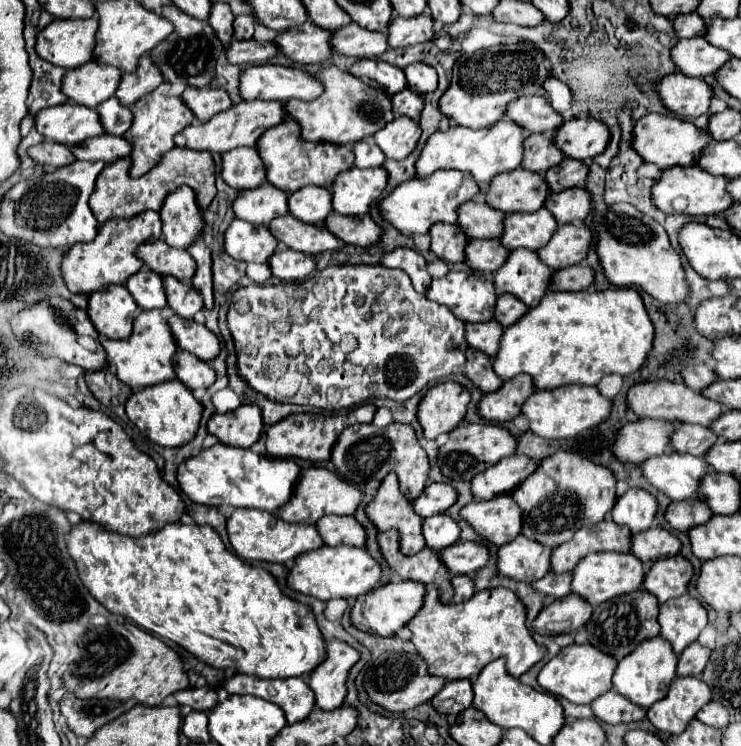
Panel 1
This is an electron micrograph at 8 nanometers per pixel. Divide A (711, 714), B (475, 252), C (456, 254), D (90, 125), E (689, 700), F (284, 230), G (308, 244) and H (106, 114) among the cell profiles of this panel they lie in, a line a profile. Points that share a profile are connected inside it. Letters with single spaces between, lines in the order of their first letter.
A
B
C
D
E
F G
H

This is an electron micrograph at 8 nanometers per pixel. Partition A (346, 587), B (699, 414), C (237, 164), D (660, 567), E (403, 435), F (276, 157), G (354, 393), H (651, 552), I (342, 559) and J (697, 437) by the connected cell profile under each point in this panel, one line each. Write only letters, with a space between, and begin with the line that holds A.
A I
B
C
D
E
F
G
H
J

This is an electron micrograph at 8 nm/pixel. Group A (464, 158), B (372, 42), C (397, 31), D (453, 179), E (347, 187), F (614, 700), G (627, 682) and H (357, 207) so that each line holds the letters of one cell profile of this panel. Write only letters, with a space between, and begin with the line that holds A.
A
B
C
D
E H
F
G

